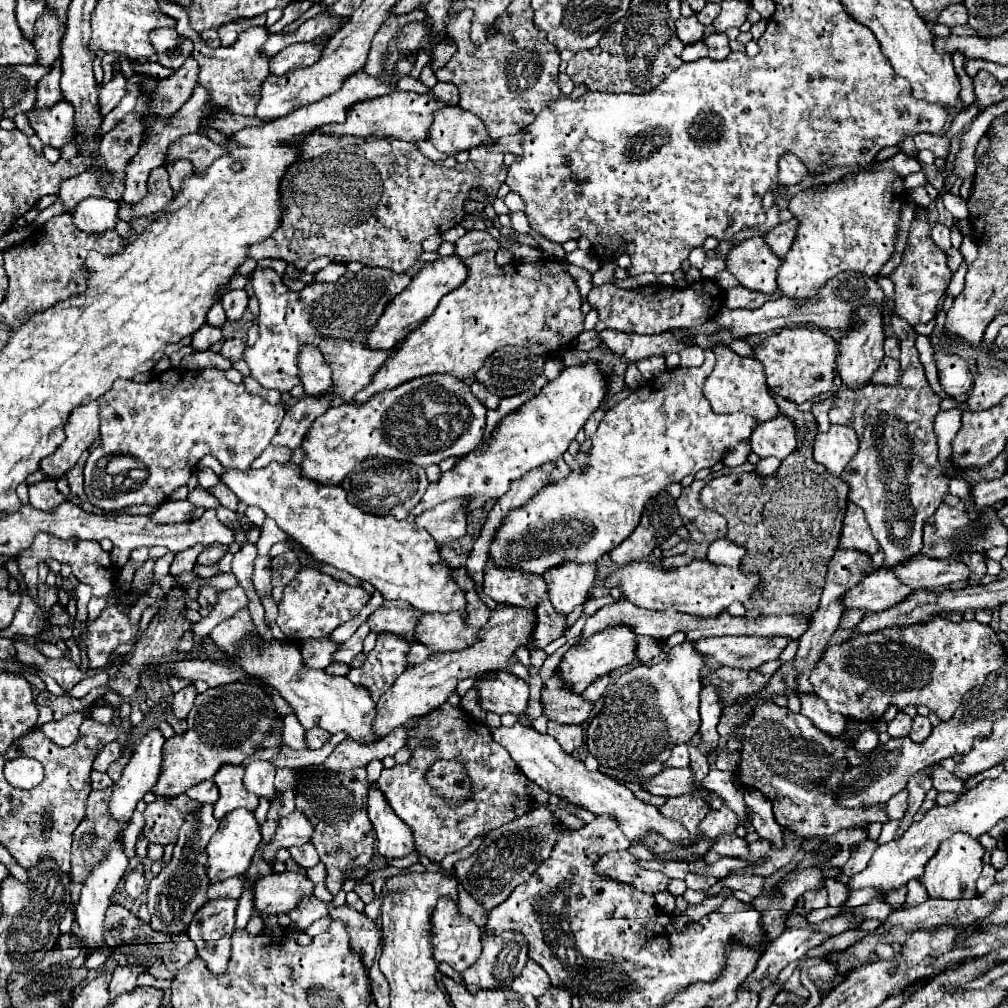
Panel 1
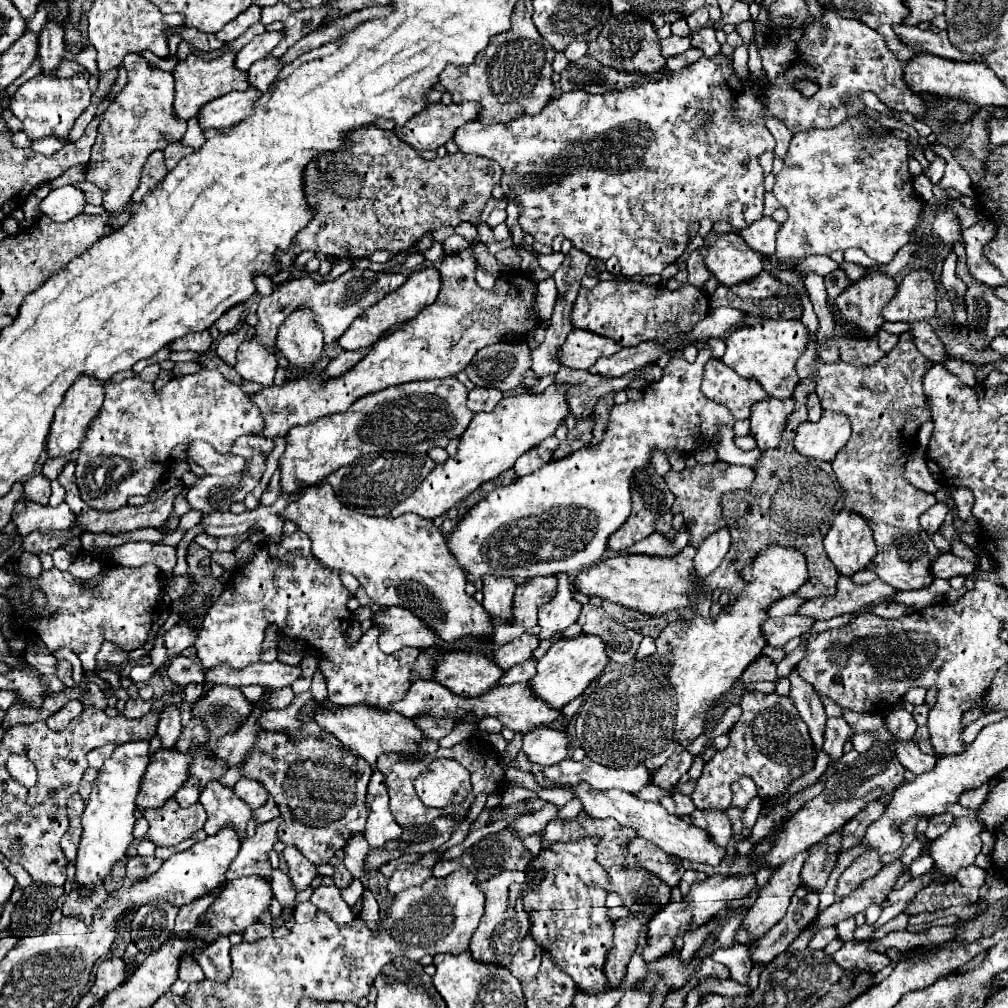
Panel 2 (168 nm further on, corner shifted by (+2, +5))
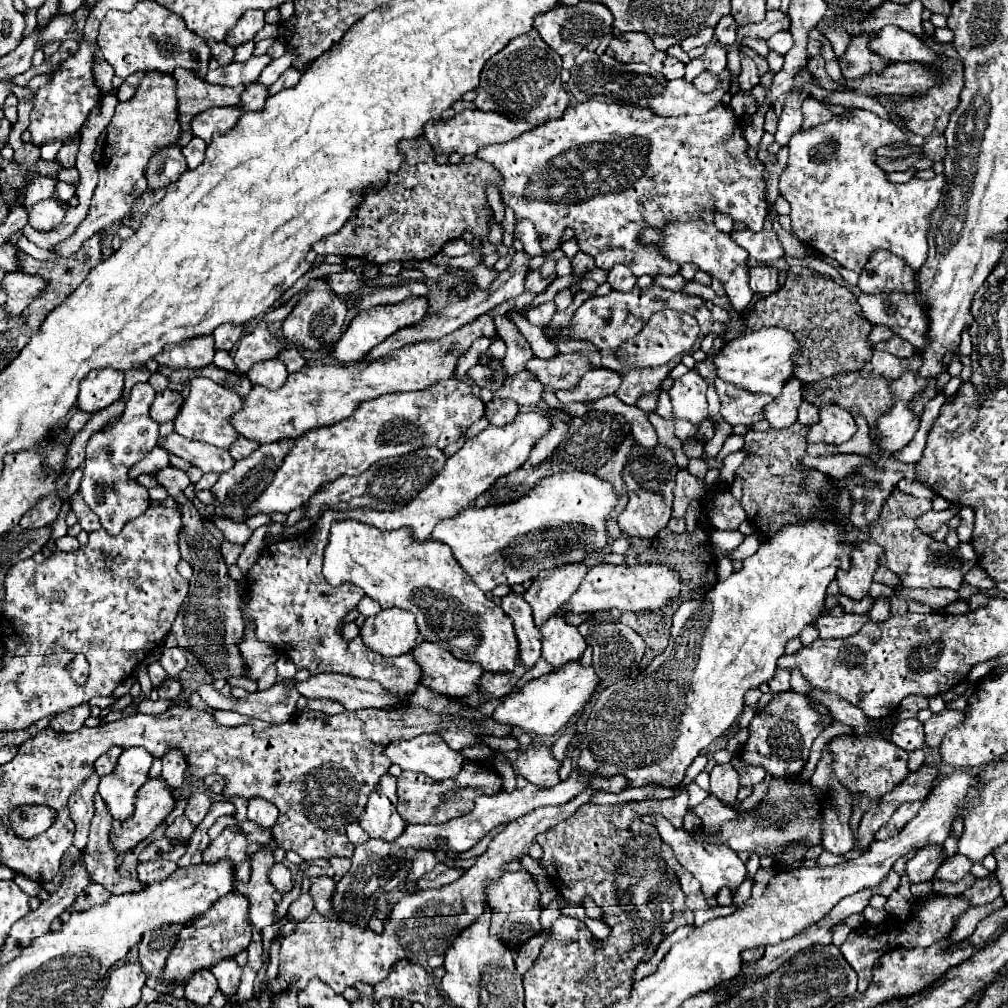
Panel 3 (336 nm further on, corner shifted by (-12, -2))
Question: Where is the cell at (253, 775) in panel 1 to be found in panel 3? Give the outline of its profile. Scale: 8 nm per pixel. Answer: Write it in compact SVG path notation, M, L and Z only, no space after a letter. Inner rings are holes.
M254 797L248 803L248 819L260 823L262 827L274 827L276 819L278 819L278 807L274 807L274 803Z

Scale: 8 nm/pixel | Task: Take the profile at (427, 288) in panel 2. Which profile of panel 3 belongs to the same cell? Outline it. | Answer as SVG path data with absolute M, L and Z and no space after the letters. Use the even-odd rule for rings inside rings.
M410 297L404 299L402 303L390 305L390 307L376 307L374 311L366 311L366 315L358 315L352 319L352 323L348 325L348 329L344 331L342 339L338 339L338 343L334 345L332 353L338 361L342 363L356 363L360 361L372 347L376 347L378 343L382 343L386 337L394 335L396 331L400 331L402 327L420 323L424 317L428 315L428 297Z

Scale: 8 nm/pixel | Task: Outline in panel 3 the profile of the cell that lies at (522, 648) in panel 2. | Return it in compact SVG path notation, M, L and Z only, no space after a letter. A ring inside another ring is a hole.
M516 659L516 667L514 671L506 671L506 673L484 673L482 675L482 683L480 683L480 691L486 691L490 697L502 697L506 693L510 693L516 685L516 681L526 673L528 669L520 663L520 659Z

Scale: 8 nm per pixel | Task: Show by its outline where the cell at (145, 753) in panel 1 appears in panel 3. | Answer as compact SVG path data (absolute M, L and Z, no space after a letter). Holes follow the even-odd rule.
M142 747L124 749L114 771L100 779L98 793L102 795L108 813L114 821L128 821L134 815L136 791L146 783L152 767L152 755Z

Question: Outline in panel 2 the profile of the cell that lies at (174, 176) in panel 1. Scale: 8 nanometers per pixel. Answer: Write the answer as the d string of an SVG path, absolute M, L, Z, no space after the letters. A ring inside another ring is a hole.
M180 142L168 144L168 148L164 150L164 160L166 160L168 170L172 170L184 156L188 156L188 154L192 154L192 152L194 152L194 150L192 150L190 146L184 146L184 144L180 144Z

